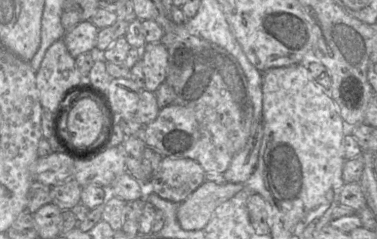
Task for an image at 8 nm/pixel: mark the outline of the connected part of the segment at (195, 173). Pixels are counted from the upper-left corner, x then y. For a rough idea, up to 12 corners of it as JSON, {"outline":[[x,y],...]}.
{"outline":[[163,157],[147,192],[180,204],[205,181],[192,159]]}

